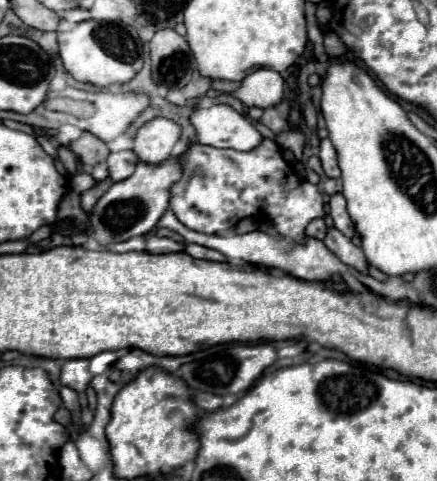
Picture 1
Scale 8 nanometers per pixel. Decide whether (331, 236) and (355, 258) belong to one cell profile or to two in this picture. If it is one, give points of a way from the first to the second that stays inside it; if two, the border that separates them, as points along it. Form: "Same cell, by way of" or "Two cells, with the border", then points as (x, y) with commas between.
Same cell, by way of (339, 238), (349, 259)

